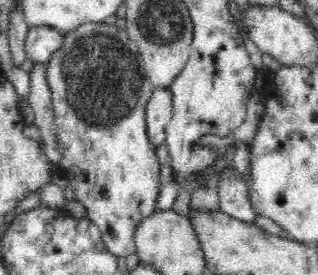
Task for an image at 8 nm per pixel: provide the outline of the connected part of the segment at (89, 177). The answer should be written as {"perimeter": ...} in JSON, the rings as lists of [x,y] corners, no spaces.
{"perimeter":[[[104,21],[88,22],[83,25],[76,26],[75,29],[68,30],[64,33],[64,41],[59,50],[53,53],[51,60],[46,63],[46,79],[51,92],[52,110],[54,113],[54,122],[58,137],[59,151],[62,153],[62,162],[58,170],[65,172],[65,177],[70,180],[70,185],[74,192],[75,200],[83,204],[86,209],[87,219],[93,221],[101,232],[107,250],[115,256],[127,257],[129,254],[136,253],[135,230],[140,222],[155,212],[155,203],[159,194],[161,165],[157,161],[156,147],[149,141],[147,135],[146,109],[149,99],[153,95],[156,86],[146,77],[144,66],[142,65],[141,53],[131,37],[125,29],[117,27],[117,25],[109,25]]]}

